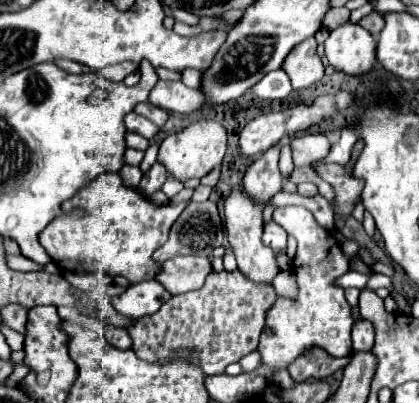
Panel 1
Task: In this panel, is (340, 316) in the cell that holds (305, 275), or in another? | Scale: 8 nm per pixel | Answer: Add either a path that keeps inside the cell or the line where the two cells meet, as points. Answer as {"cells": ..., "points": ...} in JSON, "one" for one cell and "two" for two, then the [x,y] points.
{"cells":"one","points":[[319,296]]}

